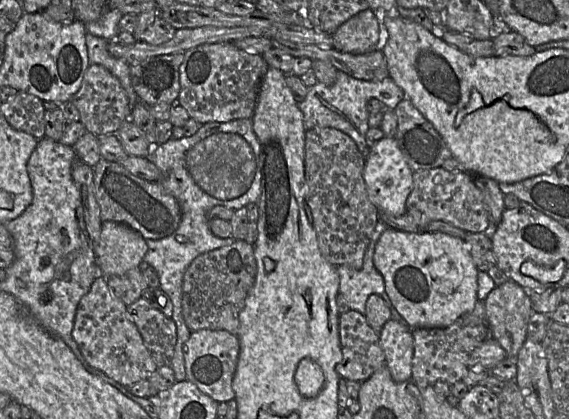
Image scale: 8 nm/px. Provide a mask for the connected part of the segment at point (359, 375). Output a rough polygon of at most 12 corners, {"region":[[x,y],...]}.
{"region":[[360,312],[339,315],[342,379],[362,383],[386,366]]}

